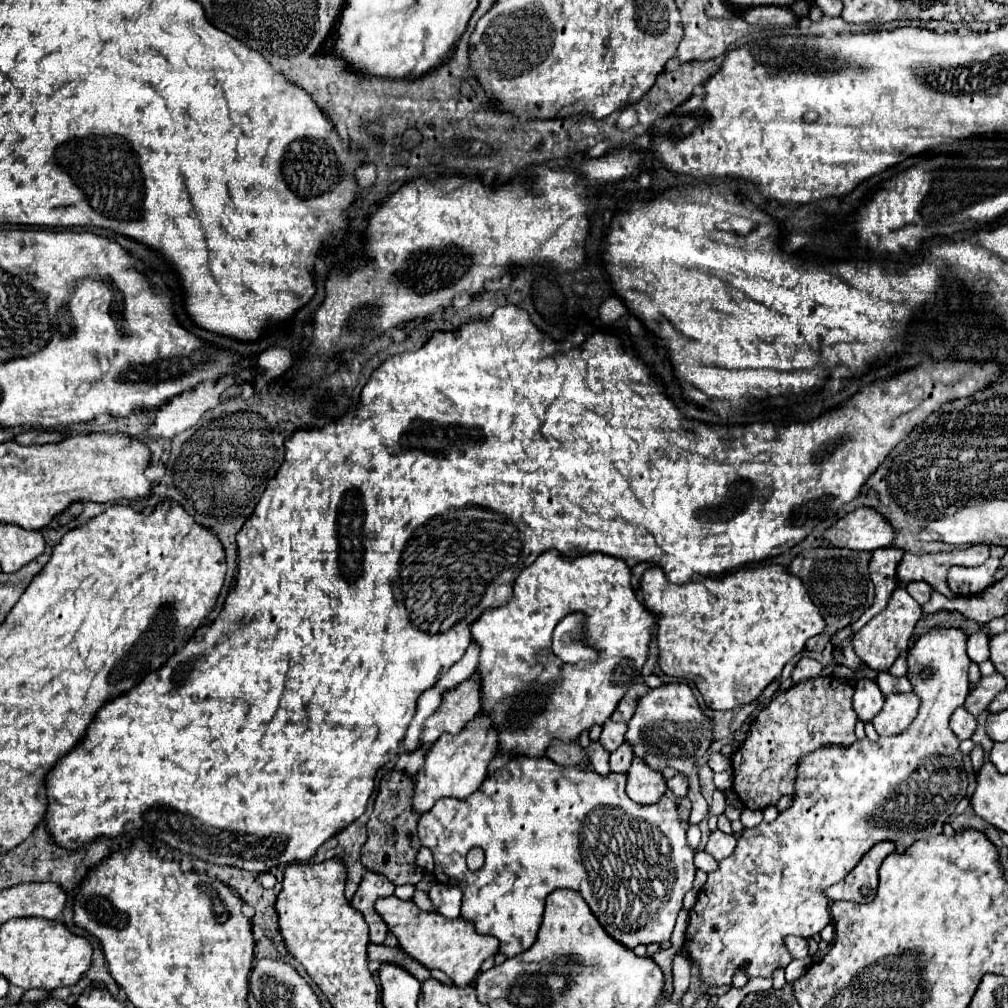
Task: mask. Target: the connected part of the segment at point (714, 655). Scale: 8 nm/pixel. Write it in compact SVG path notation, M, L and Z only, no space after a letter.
M757 565L737 569L725 577L705 578L691 583L671 583L659 567L649 567L641 575L643 603L657 615L657 665L669 677L691 679L709 709L731 711L755 701L763 689L781 675L787 661L803 653L805 641L825 627L819 609L811 603L807 589L781 565Z

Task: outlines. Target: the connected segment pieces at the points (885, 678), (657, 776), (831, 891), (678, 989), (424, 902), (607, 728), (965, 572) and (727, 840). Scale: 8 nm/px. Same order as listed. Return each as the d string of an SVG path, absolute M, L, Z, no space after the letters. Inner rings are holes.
M887 671L879 673L877 685L879 685L879 689L881 689L881 693L885 697L891 695L891 693L911 693L913 691L913 687L911 687L911 683L909 683L907 677L893 677Z
M641 759L631 761L631 767L627 771L627 795L635 803L657 803L663 797L665 789L667 785L661 773L651 771Z
M877 843L843 881L825 889L831 901L853 901L869 903L877 895L877 871L883 859L895 851L893 843Z
M677 953L677 955L675 955L675 959L673 959L672 963L674 991L671 996L671 1000L673 1002L680 1001L689 989L691 968L692 963L687 959L687 957L683 957L681 953Z
M415 891L415 895L413 895L413 903L415 903L421 911L435 911L435 907L433 907L429 895L423 893L423 891Z
M607 721L605 725L603 725L603 731L601 731L601 735L599 735L599 743L603 745L603 749L605 751L615 751L621 743L623 743L623 735L625 735L625 731L627 731L627 725L625 723L615 723L615 721Z
M989 557L983 565L979 567L953 567L949 571L949 589L957 597L969 597L985 591L991 585L991 579L999 567L999 559Z
M717 829L717 831L713 831L713 833L709 835L709 841L707 841L705 851L707 851L709 855L713 855L717 861L721 861L721 859L725 859L727 855L731 855L731 851L735 849L735 843L737 843L735 835L725 835L725 833L721 833L721 831Z

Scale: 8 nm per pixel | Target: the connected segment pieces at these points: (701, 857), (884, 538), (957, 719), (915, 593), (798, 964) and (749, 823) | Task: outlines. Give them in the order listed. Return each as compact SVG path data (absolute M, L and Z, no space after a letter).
M701 851L701 853L695 855L695 867L701 869L701 871L705 871L705 873L711 873L711 871L715 871L717 861L713 857L709 857L705 851Z
M859 507L837 519L827 531L825 541L833 547L847 547L853 551L875 551L891 545L891 527L879 519L879 513L869 507Z
M959 707L959 709L953 713L953 717L951 717L951 729L953 729L953 733L955 733L961 741L963 741L963 739L969 739L969 737L973 735L975 727L977 727L977 719L975 719L967 709Z
M909 583L905 589L909 591L909 595L911 595L919 605L925 605L925 603L929 601L931 587L927 587L927 583Z
M806 956L801 959L794 959L786 968L785 968L785 978L789 983L793 983L795 980L800 978L805 974L808 967L812 964L812 959L810 956Z
M743 809L739 821L743 823L743 827L757 827L763 821L763 813L761 811L751 811L751 809Z

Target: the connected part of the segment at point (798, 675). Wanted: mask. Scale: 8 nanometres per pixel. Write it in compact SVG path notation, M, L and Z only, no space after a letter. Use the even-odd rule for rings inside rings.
M801 657L801 661L791 671L791 679L793 679L793 683L801 683L805 679L817 677L821 673L821 669L823 669L823 665L819 661L815 661L811 657Z

